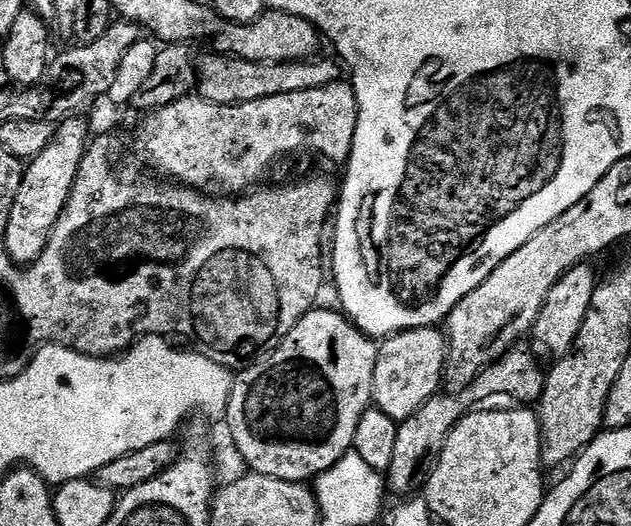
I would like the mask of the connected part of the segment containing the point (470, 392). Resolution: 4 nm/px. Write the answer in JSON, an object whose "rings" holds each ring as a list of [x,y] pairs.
{"rings":[[[521,349],[508,350],[498,362],[491,364],[464,390],[456,391],[456,393],[438,392],[434,398],[427,400],[427,404],[423,404],[423,408],[419,408],[419,412],[415,412],[415,416],[411,416],[398,425],[397,435],[395,436],[395,456],[391,459],[391,468],[387,472],[387,486],[392,493],[394,490],[395,493],[401,494],[397,496],[409,496],[420,491],[428,483],[429,475],[432,474],[434,466],[437,465],[437,457],[443,452],[443,444],[447,440],[447,436],[453,431],[458,420],[470,413],[478,404],[488,403],[485,402],[488,398],[514,398],[517,401],[514,403],[517,404],[540,403],[545,387],[546,367],[541,367],[540,360],[531,351]]]}

